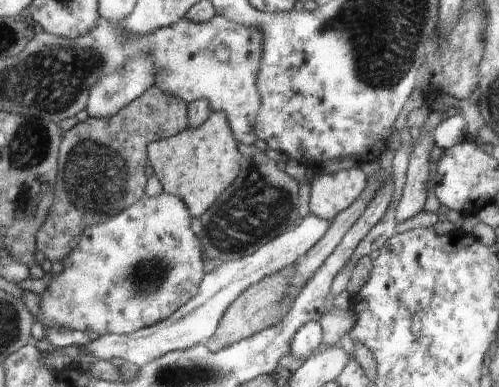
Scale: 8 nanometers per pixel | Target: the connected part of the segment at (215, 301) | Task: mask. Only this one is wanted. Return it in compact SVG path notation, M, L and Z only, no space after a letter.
M305 211L301 224L293 230L285 231L283 234L276 236L272 241L260 246L251 256L245 256L245 258L239 258L239 260L227 260L215 272L206 274L196 296L187 304L181 306L180 309L177 309L171 317L128 335L104 333L83 346L71 345L56 348L51 352L45 351L43 352L44 365L52 368L53 371L63 370L70 364L79 365L81 358L87 352L93 359L111 361L111 358L123 358L127 362L133 362L138 367L142 367L174 350L185 350L200 343L206 343L216 333L221 317L227 312L229 305L245 289L255 285L262 278L279 273L289 265L293 265L299 257L303 257L313 245L316 245L324 237L328 225L328 220Z

